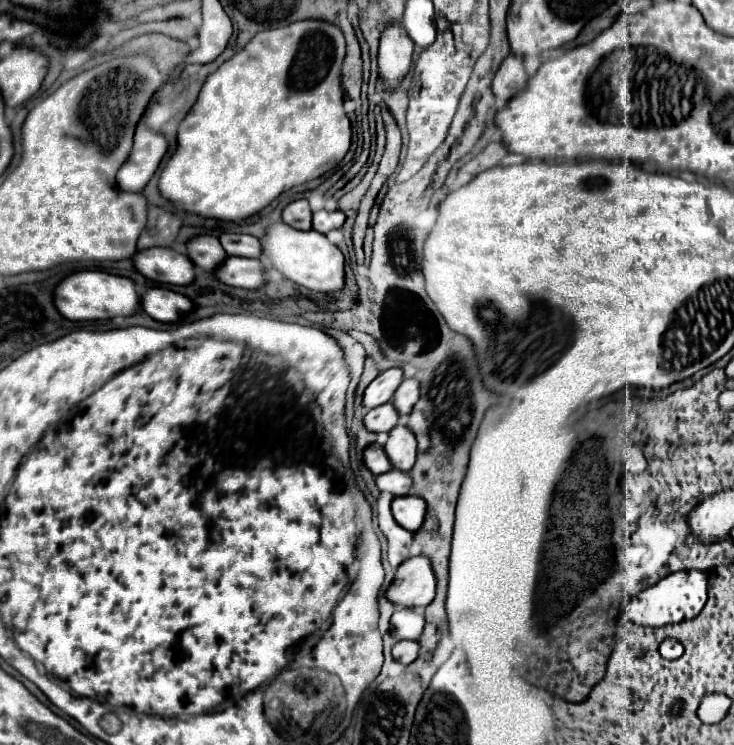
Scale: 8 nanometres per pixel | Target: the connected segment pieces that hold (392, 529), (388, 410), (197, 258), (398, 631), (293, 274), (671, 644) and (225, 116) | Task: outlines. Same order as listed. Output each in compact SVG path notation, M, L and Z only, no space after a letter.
M380 493L380 497L378 497L378 527L388 539L388 563L396 569L402 561L408 559L408 547L412 543L412 533L402 529L394 521L392 511L390 511L392 499L394 497L390 493Z
M392 403L374 407L372 411L368 411L368 413L364 415L364 425L366 425L366 429L368 429L368 431L374 431L374 433L390 431L392 427L396 427L396 423L398 423L398 413L396 413L396 409L392 407Z
M198 235L186 241L186 255L196 267L214 271L226 257L220 241L212 235Z
M398 609L392 615L392 635L394 639L418 639L424 629L424 617L416 609Z
M274 223L266 229L264 241L264 255L262 259L266 261L268 267L278 269L286 279L294 281L296 285L302 285L312 291L340 291L344 287L344 255L336 245L332 245L326 235L316 233L314 229L310 231L300 231L300 229L290 229L290 225Z
M666 639L661 643L659 652L663 657L673 660L683 654L684 648L678 641L674 639Z
M322 19L296 21L296 23L286 25L286 27L256 33L242 51L238 51L232 59L224 61L224 65L220 65L212 75L208 75L208 79L206 79L206 83L198 95L196 105L192 107L192 111L186 115L186 119L178 127L178 149L168 159L166 167L162 169L160 193L174 203L182 203L184 209L190 213L234 221L234 219L244 219L244 217L258 213L276 195L288 191L296 185L302 185L310 179L318 179L324 173L328 173L330 169L334 169L344 159L344 155L348 153L348 147L350 147L350 121L348 121L346 111L342 107L344 93L340 87L340 71L342 71L344 55L346 55L344 33L334 23L328 23Z

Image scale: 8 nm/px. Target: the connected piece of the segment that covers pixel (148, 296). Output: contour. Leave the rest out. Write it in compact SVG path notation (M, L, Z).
M150 287L140 297L140 307L144 313L148 313L152 319L160 323L176 323L178 313L186 315L188 311L192 311L194 305L186 295L162 287Z

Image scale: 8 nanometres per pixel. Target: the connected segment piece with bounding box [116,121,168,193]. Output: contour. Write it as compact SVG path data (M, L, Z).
M140 121L136 135L134 135L134 147L126 163L118 171L118 185L124 191L142 191L146 183L156 173L162 157L168 151L168 141L162 133L152 131L144 121Z

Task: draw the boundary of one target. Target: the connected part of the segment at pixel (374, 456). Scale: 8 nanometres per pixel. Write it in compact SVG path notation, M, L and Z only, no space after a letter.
M374 443L370 445L366 451L364 451L364 465L374 473L374 475L380 475L380 473L388 473L392 469L382 445Z

